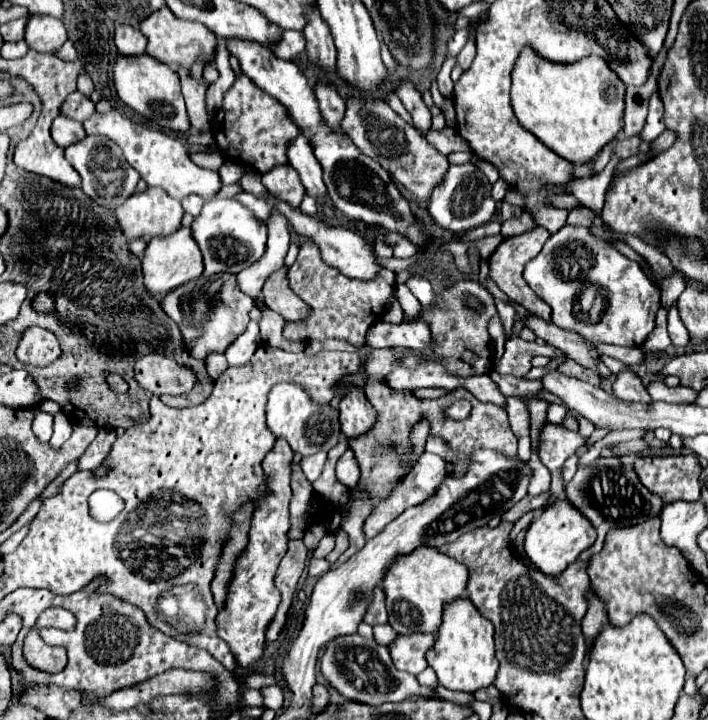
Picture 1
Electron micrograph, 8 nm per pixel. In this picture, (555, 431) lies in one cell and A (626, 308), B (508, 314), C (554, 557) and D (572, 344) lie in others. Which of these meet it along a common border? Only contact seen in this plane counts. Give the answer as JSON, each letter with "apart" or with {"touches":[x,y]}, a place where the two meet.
{"A":"apart","B":"apart","C":{"touches":[552,503]},"D":"apart"}

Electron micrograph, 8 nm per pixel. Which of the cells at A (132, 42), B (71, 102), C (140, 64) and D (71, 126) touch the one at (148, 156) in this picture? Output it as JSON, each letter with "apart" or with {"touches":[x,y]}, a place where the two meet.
{"A":"apart","B":{"touches":[89,116]},"C":{"touches":[163,129]},"D":{"touches":[83,128]}}

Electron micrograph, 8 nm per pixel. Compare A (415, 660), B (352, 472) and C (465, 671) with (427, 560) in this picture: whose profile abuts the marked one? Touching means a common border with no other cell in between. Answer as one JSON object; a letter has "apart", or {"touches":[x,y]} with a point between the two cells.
{"A":{"touches":[416,633]},"B":"apart","C":{"touches":[444,609]}}

